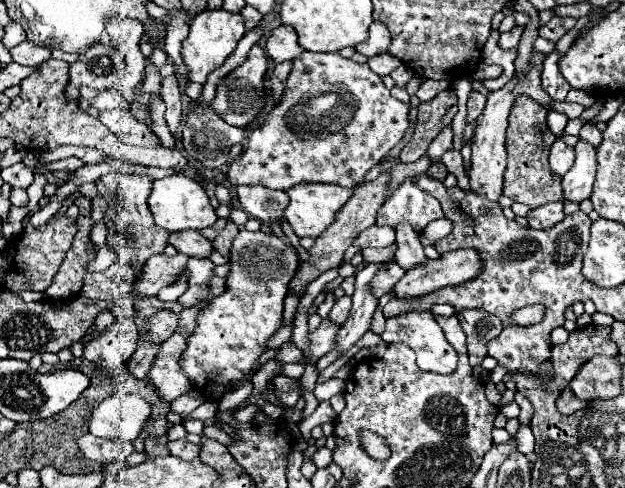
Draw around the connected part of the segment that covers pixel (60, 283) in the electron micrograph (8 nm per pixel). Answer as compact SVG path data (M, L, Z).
M78 197L75 204L79 208L78 233L72 241L72 247L68 249L62 267L58 269L54 283L46 289L46 295L50 299L64 299L70 295L76 295L82 289L82 277L86 275L84 267L90 259L94 259L94 253L88 251L90 247L90 229L92 229L92 219L90 219L90 199L88 197Z

